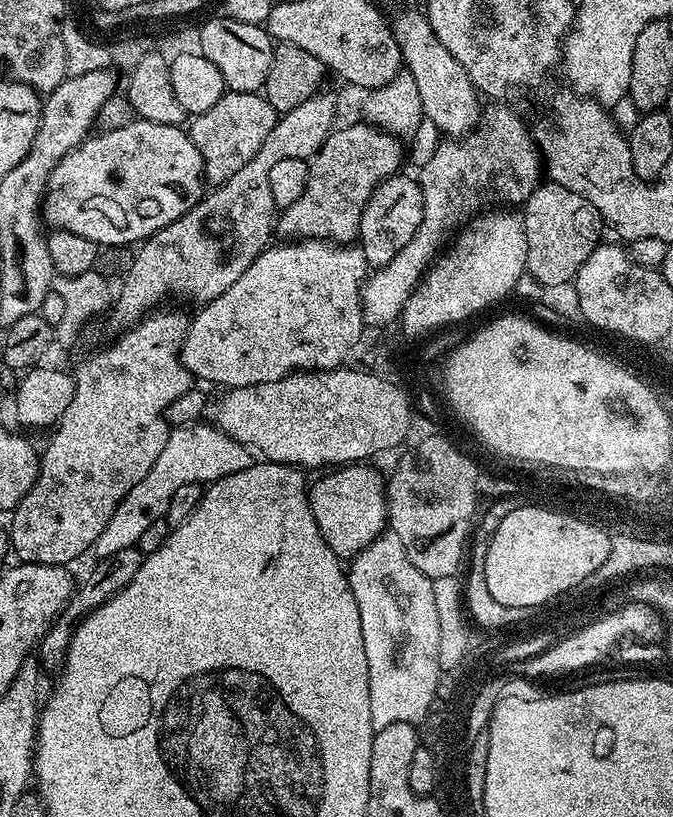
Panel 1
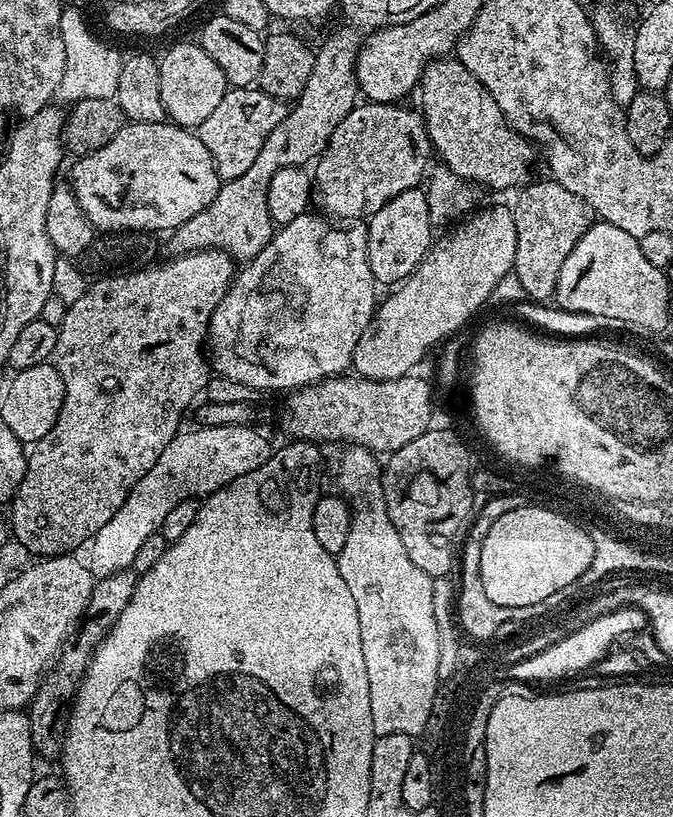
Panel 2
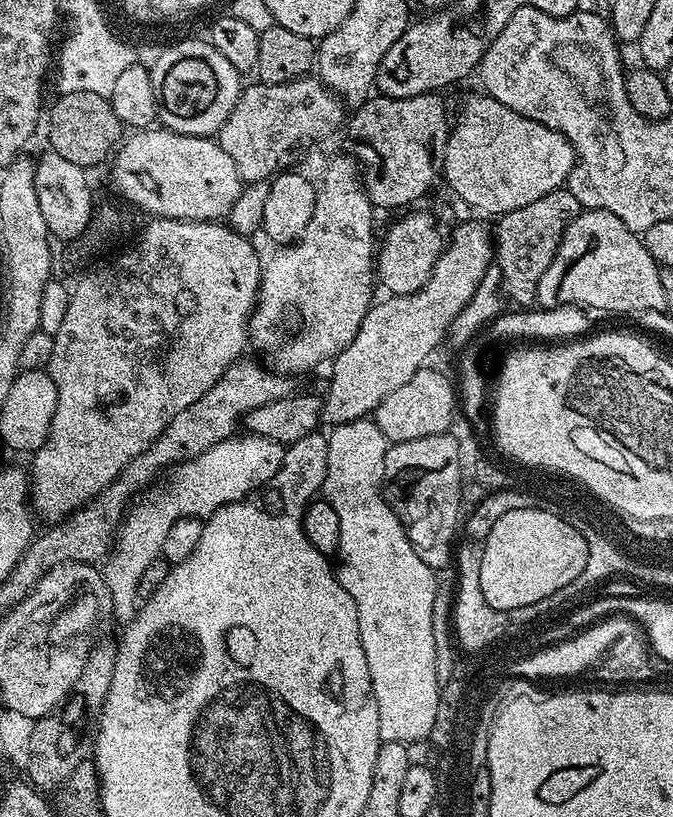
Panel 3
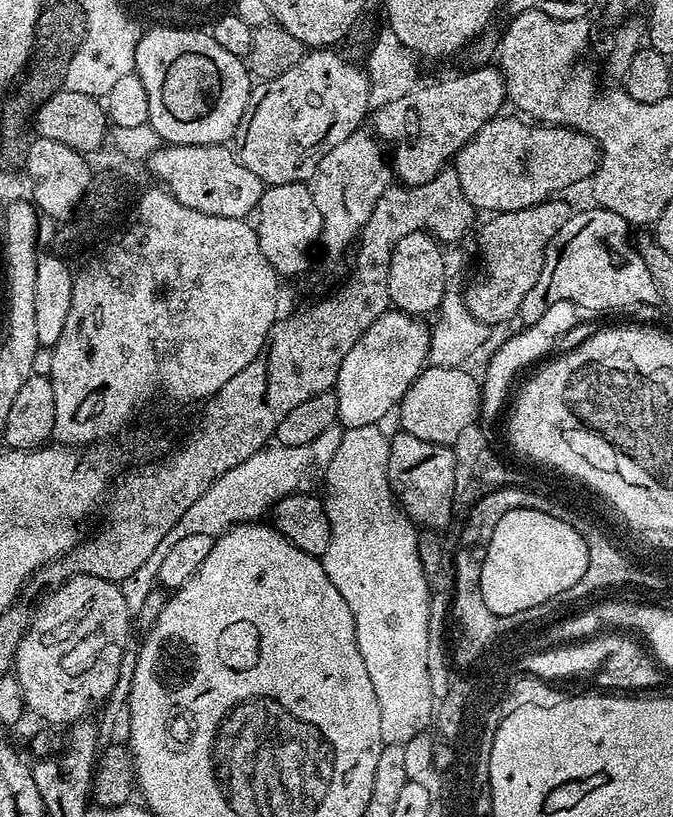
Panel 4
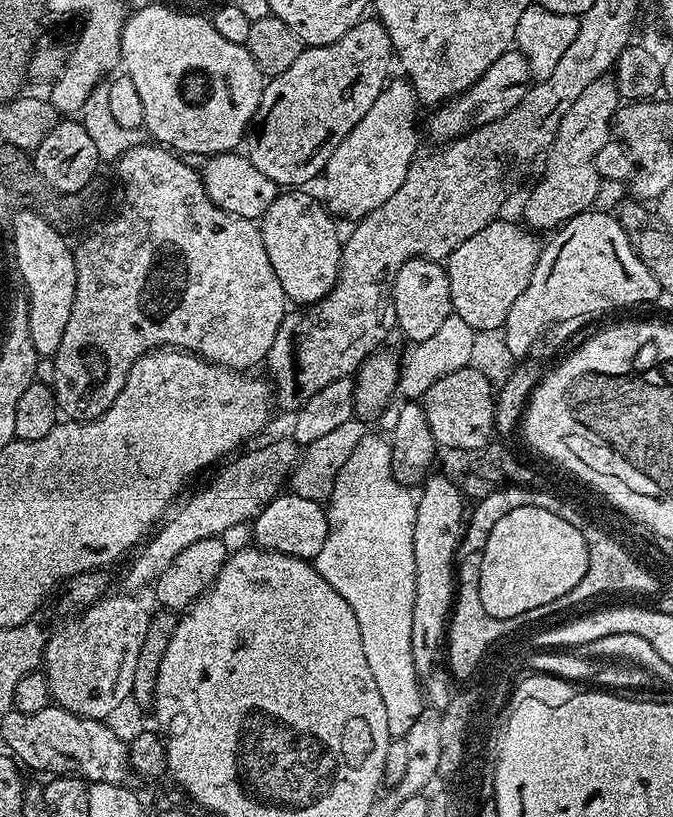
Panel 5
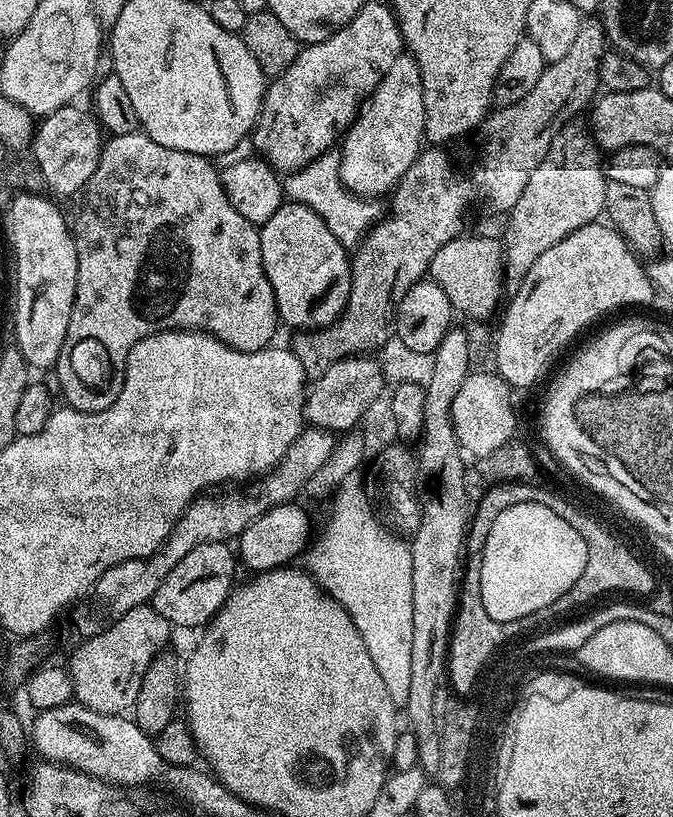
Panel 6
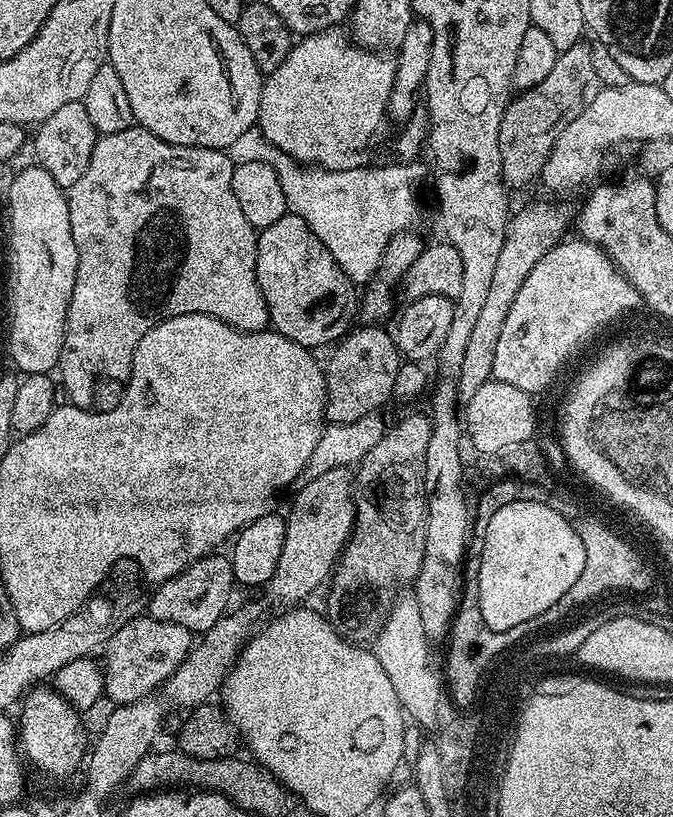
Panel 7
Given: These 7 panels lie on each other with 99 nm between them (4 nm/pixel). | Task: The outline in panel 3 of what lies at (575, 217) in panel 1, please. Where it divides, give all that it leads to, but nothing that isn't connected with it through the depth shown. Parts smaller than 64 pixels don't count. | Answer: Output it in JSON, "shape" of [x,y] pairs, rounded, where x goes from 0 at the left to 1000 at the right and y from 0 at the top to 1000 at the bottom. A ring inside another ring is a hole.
{"shape":[[[834,230],[785,252],[750,259],[736,271],[734,323],[743,329],[747,361],[759,371],[761,367],[767,371],[762,373],[788,377],[796,372],[799,345],[817,328],[842,275],[862,263],[863,258],[862,248],[853,237],[842,230]]]}

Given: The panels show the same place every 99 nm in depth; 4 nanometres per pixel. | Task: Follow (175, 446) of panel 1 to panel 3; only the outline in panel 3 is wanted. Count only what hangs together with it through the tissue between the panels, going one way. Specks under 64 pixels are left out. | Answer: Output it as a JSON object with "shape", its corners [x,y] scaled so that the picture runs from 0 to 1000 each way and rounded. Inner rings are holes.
{"shape":[[[373,531],[343,534],[339,539],[312,546],[312,551],[260,569],[248,579],[250,588],[239,586],[230,595],[221,596],[189,623],[184,635],[178,638],[178,649],[172,652],[166,673],[152,690],[163,754],[178,766],[189,766],[202,754],[202,723],[207,722],[220,694],[230,685],[239,684],[241,663],[247,663],[253,644],[278,632],[308,634],[319,629],[331,617],[364,612],[380,599],[398,592],[407,580],[413,580],[422,550],[423,545],[401,536]]]}

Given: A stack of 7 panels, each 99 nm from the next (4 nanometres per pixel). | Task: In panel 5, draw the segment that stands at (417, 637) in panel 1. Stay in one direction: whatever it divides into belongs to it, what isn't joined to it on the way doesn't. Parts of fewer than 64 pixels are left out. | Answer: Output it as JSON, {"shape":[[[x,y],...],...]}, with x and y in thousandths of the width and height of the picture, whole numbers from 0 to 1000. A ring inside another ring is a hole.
{"shape":[[[542,531],[538,541],[532,541],[526,556],[520,556],[514,570],[508,570],[508,575],[502,575],[502,585],[496,585],[496,600],[487,606],[484,613],[487,629],[484,663],[478,667],[478,673],[473,673],[467,687],[467,694],[478,703],[478,707],[484,707],[484,712],[490,712],[490,717],[496,717],[496,722],[502,722],[502,727],[508,727],[508,732],[514,732],[520,747],[526,747],[526,756],[532,756],[532,776],[538,776],[538,800],[544,800],[550,825],[556,825],[556,836],[562,840],[562,849],[568,849],[568,859],[574,863],[574,889],[584,903],[599,903],[603,894],[609,894],[609,889],[615,889],[620,880],[618,871],[623,871],[618,840],[624,836],[626,829],[615,820],[615,796],[609,786],[609,761],[615,761],[615,634],[618,633],[620,608],[614,603],[611,607],[606,602],[611,601],[582,584],[581,542],[572,535],[569,539],[565,534]]]}

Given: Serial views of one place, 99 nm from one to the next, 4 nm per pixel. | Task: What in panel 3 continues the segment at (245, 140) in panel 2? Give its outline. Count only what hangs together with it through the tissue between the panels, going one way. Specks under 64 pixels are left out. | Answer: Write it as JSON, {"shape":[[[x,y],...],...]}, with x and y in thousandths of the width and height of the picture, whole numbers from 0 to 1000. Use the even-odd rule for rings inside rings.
{"shape":[[[468,92],[447,93],[444,98],[432,98],[423,103],[389,103],[376,100],[358,111],[348,135],[342,135],[342,144],[328,154],[324,175],[342,193],[348,193],[348,203],[354,203],[354,213],[363,223],[392,223],[418,208],[435,204],[440,185],[462,171],[487,171],[499,160],[514,152],[514,129],[493,109],[486,108]]]}

